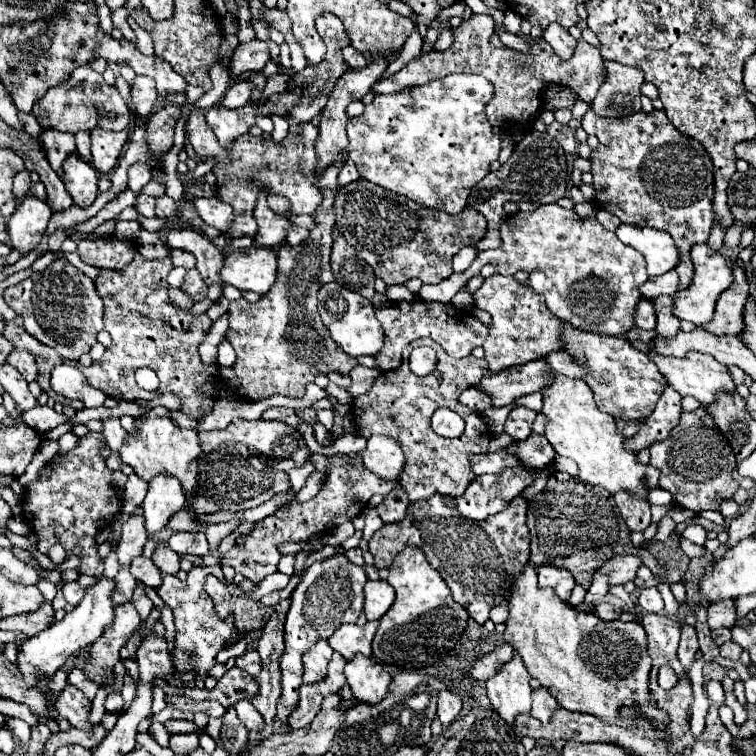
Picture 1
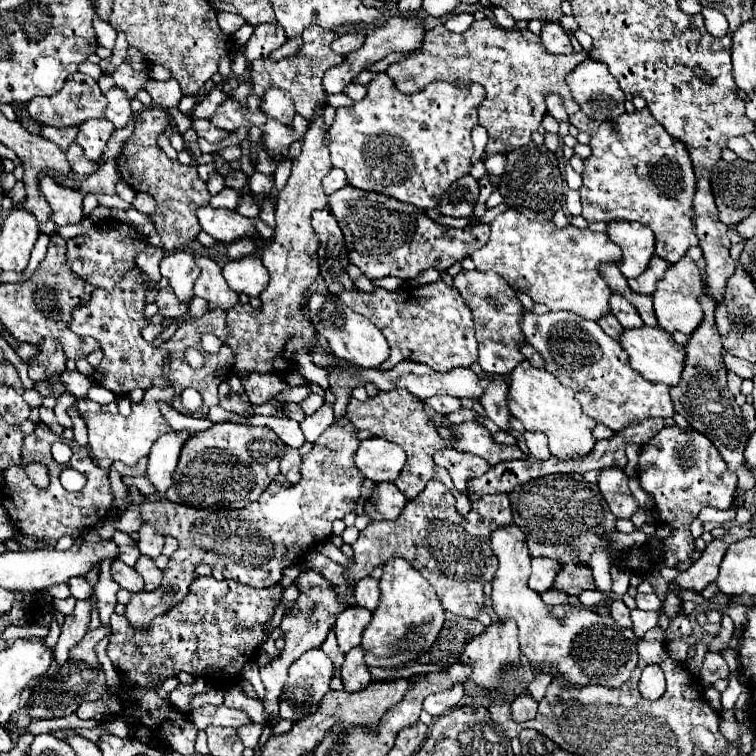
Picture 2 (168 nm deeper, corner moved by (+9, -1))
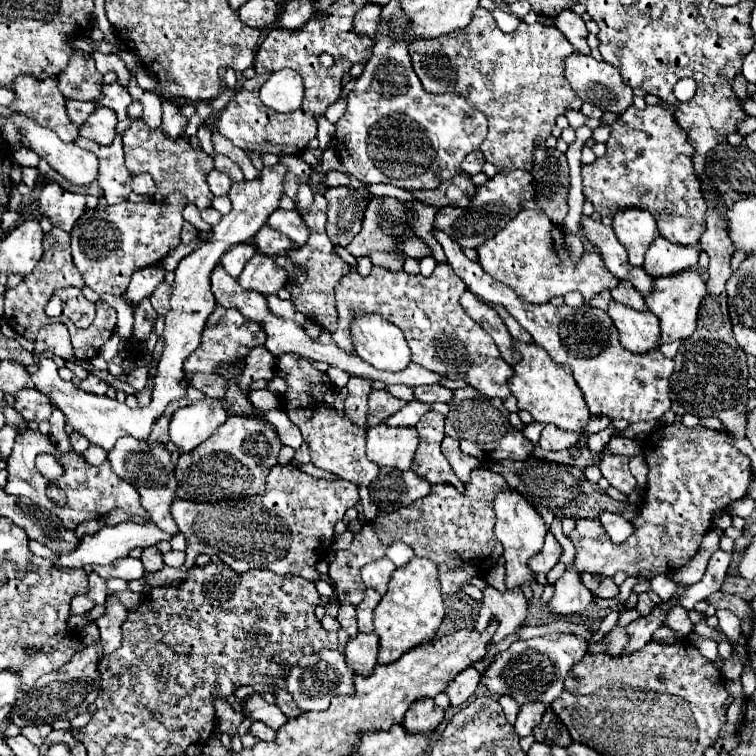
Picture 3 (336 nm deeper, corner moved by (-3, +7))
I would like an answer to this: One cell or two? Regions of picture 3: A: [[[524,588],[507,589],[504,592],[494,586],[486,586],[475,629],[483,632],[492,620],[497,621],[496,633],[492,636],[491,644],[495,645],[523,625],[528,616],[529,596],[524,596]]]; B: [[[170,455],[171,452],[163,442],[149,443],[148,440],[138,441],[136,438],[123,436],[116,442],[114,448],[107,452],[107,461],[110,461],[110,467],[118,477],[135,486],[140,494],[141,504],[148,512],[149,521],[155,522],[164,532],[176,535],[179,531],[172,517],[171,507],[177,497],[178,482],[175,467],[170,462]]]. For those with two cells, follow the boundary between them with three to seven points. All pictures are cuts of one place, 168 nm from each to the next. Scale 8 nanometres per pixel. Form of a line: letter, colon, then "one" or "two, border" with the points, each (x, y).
A: one
B: one

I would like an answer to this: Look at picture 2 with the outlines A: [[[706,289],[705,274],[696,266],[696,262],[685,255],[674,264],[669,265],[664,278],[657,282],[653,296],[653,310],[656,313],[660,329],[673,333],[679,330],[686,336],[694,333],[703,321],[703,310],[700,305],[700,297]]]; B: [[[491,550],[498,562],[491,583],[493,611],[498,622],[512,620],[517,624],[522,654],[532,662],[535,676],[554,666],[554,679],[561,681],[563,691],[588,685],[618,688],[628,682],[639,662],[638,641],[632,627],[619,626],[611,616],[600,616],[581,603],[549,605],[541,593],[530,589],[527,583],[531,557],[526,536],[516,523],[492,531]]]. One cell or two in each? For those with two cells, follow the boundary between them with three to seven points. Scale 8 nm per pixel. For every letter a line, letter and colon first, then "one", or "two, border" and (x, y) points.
A: one
B: one

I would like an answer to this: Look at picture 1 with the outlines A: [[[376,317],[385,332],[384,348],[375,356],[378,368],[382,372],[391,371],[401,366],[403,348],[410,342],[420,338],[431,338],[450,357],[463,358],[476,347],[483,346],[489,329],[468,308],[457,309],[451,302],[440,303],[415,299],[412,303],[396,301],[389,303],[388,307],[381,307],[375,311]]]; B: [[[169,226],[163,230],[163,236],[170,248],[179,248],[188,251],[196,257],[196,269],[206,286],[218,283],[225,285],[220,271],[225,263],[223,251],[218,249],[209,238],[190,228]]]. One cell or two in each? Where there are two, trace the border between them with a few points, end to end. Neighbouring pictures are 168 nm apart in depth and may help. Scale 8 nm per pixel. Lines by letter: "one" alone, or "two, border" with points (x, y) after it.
A: one
B: one

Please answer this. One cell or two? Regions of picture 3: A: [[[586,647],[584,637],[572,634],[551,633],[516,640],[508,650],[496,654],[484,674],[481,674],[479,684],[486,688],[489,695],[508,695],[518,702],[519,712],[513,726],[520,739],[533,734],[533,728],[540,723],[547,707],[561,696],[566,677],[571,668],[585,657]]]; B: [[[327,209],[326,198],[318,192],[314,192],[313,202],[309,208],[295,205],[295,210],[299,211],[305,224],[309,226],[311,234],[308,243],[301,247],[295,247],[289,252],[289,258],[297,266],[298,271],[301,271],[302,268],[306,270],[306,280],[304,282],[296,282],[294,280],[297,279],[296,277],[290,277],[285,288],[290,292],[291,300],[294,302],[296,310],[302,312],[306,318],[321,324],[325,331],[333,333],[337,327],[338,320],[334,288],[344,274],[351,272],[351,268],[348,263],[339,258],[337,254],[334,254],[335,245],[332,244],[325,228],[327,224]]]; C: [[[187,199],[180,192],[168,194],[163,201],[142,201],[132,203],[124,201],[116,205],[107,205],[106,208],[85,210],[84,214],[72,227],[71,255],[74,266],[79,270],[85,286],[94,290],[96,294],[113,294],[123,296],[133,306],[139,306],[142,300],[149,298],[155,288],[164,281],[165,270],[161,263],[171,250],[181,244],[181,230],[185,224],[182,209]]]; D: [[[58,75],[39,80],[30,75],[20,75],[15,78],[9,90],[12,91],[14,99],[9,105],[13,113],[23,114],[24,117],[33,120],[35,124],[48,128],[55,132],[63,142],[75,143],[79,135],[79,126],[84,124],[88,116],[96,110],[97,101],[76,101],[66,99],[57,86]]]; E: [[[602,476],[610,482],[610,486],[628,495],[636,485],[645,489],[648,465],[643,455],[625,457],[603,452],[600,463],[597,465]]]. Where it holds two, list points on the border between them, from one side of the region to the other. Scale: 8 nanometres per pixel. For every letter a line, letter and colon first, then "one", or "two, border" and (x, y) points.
A: two, border (519, 705), (531, 701), (541, 701), (547, 706)
B: one
C: two, border (160, 263), (154, 263), (138, 269), (130, 277), (123, 295)
D: two, border (67, 99), (65, 101), (67, 116), (78, 127)
E: two, border (630, 457), (628, 469), (637, 484)

